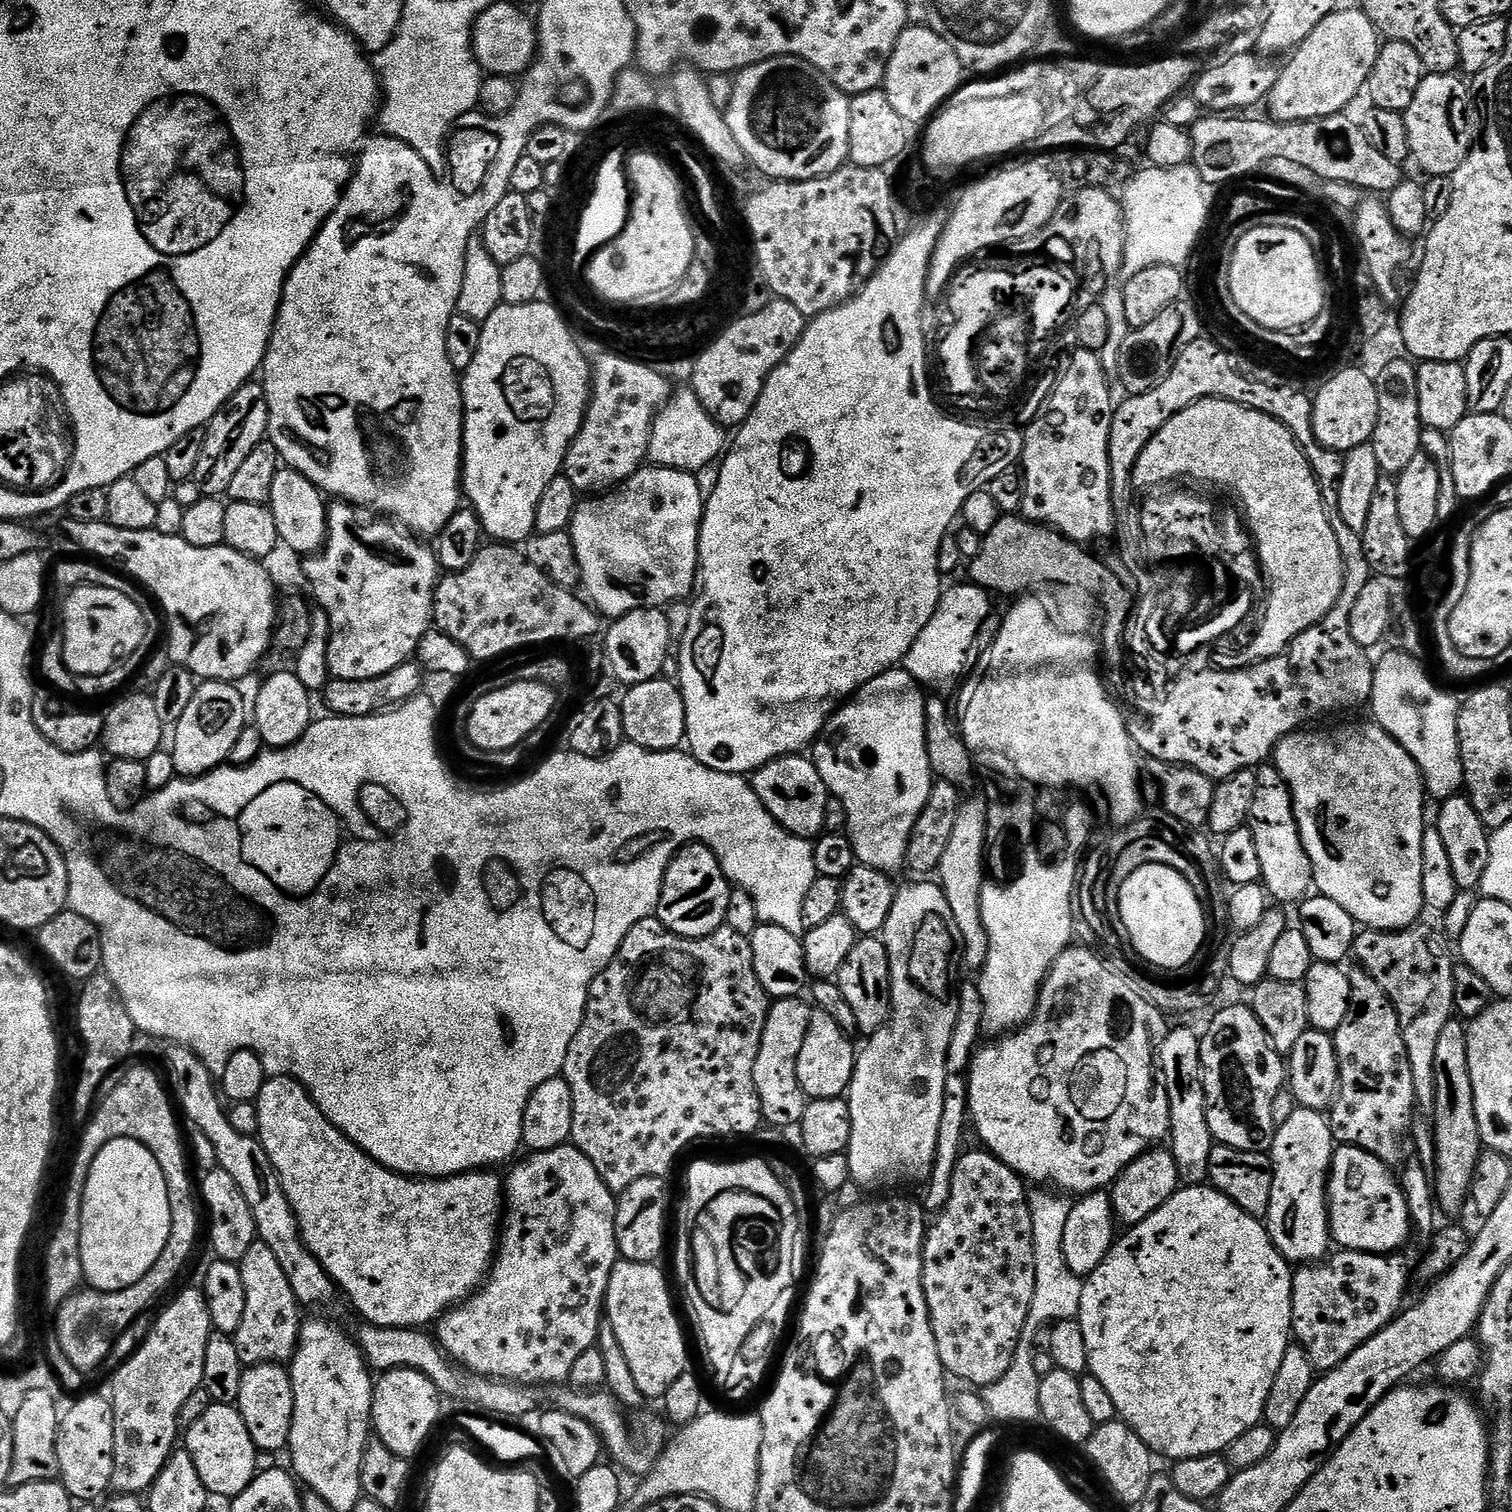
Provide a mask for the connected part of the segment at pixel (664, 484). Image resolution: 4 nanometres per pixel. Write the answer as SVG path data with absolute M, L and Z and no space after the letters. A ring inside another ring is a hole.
M645 466L619 485L618 490L585 499L585 504L577 503L570 531L578 554L582 588L588 591L587 599L597 613L615 618L639 608L664 608L687 601L693 595L698 584L700 523L706 503L705 489L703 492L696 480L699 479L691 472Z

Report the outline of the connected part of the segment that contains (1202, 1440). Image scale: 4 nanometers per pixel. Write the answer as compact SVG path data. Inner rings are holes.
M1184 1186L1164 1203L1146 1222L1131 1225L1128 1232L1113 1243L1107 1258L1084 1280L1079 1321L1082 1334L1086 1334L1088 1372L1106 1386L1110 1398L1114 1398L1116 1415L1129 1424L1146 1442L1157 1457L1169 1456L1175 1462L1199 1456L1223 1453L1242 1434L1257 1427L1264 1419L1266 1398L1278 1378L1278 1366L1290 1346L1292 1336L1292 1273L1289 1261L1274 1246L1263 1219L1246 1214L1233 1200L1226 1198L1211 1186Z

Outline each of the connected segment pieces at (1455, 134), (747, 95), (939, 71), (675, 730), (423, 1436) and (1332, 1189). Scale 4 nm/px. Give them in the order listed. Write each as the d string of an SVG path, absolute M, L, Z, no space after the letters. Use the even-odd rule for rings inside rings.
M1456 74L1425 75L1418 94L1414 94L1414 102L1402 114L1410 138L1411 159L1429 177L1451 176L1458 171L1482 135L1480 105L1473 89L1463 82Z
M776 56L772 60L763 60L757 64L751 64L748 68L743 69L735 77L734 94L730 98L730 106L726 110L728 125L734 133L734 138L738 138L738 146L742 146L747 163L756 164L760 172L765 172L765 177L774 180L813 180L819 176L828 176L834 170L844 167L849 163L848 151L850 150L850 99L841 88L835 88L830 81L814 66L810 66L805 60L799 60L797 56ZM830 142L830 154L822 154L822 148Z
M908 26L890 54L882 87L894 110L898 110L909 125L923 125L959 93L966 80L964 75L964 64L946 38L934 34L934 30L927 26Z
M659 676L650 682L633 684L620 700L625 739L638 748L653 752L675 751L683 745L687 737L685 700L679 685L675 681L664 679Z
M409 1368L383 1373L375 1381L372 1393L372 1426L375 1435L390 1450L394 1450L394 1454L412 1458L435 1430L440 1420L440 1403L440 1392L434 1382L426 1378L426 1374L418 1374L418 1370Z
M1342 1144L1333 1151L1332 1171L1328 1173L1328 1218L1333 1241L1341 1249L1396 1254L1408 1235L1413 1235L1403 1187L1397 1173L1392 1172L1389 1165L1361 1148Z

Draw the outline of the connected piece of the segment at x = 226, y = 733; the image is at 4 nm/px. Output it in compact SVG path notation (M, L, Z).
M206 680L197 687L194 702L186 714L174 725L176 737L170 753L177 773L184 778L195 778L213 772L231 757L238 738L250 724L250 708L244 705L244 696L237 685L222 680Z

